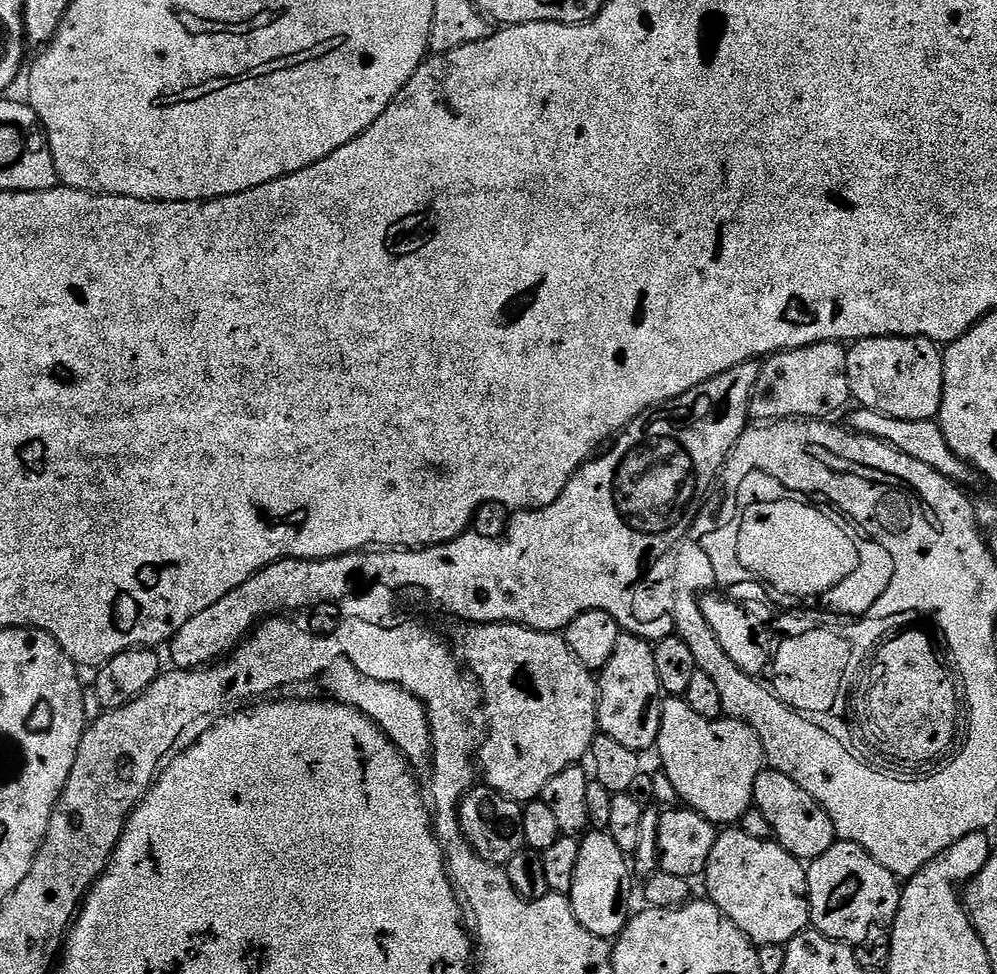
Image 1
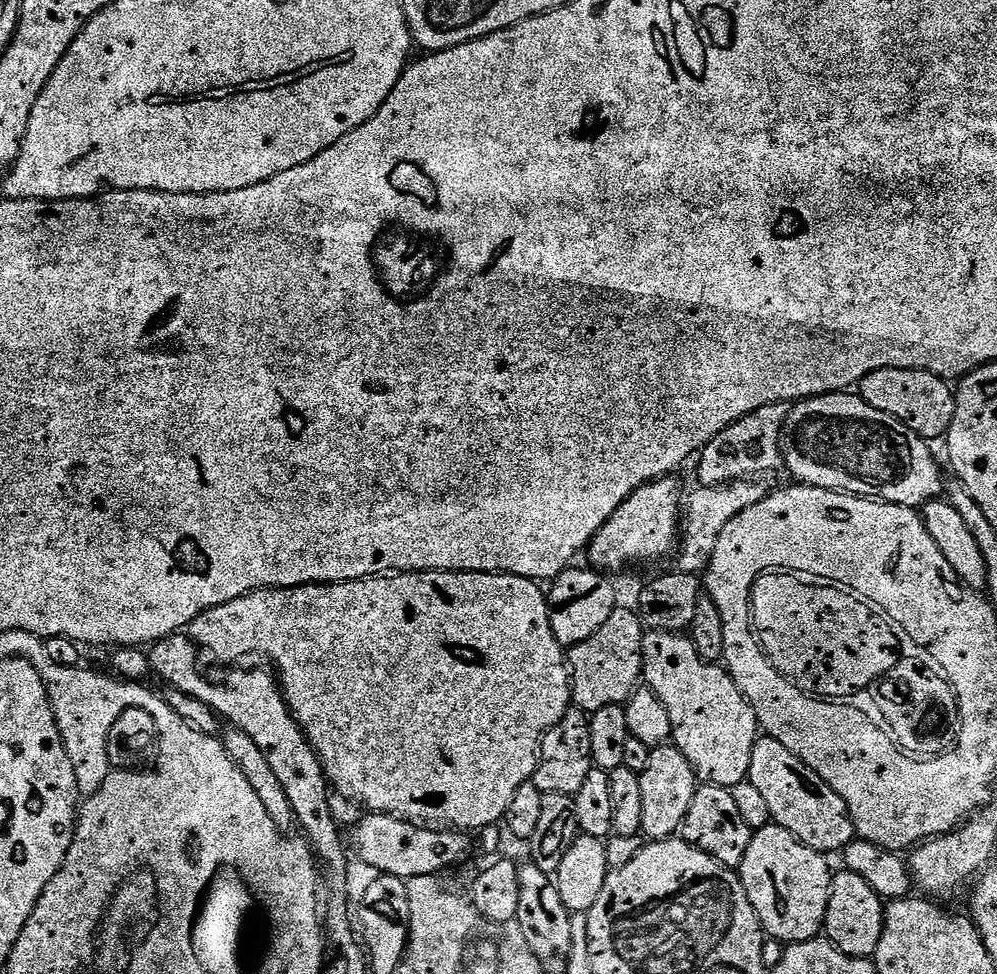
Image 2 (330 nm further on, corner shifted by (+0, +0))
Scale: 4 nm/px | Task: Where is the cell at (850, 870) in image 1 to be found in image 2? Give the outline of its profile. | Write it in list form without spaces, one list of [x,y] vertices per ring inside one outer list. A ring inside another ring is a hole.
[[[840,870],[832,877],[830,902],[823,931],[832,945],[842,950],[842,954],[872,958],[875,957],[878,942],[882,938],[885,911],[885,901],[881,900],[878,893],[870,886],[870,882],[866,882],[866,878],[858,878],[858,874]]]

